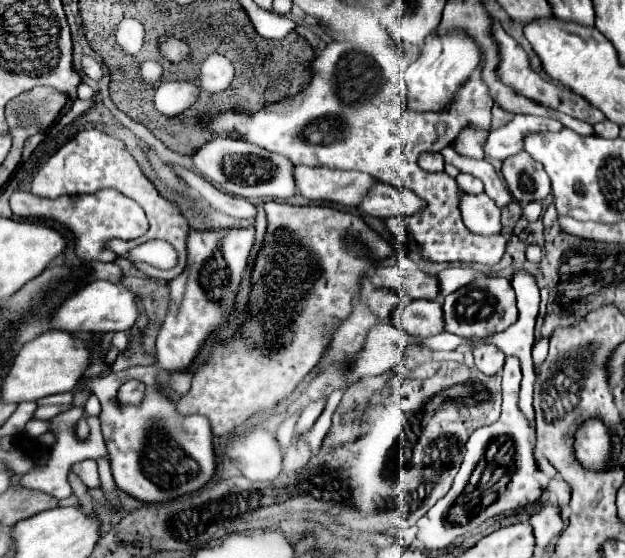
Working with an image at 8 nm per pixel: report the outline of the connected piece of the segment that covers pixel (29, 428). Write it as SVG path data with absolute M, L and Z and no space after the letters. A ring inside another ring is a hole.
M31 419L24 428L24 434L28 438L37 438L49 431L49 421Z

